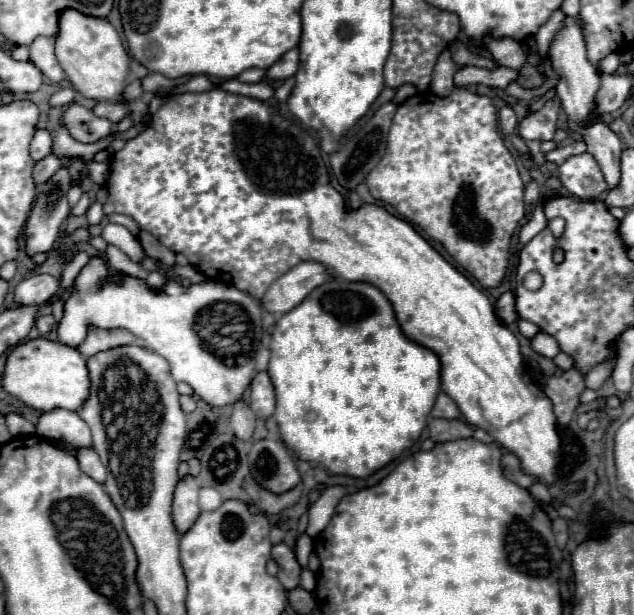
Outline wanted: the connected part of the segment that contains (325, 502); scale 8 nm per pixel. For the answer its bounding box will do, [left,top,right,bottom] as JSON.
[307,485,347,537]

